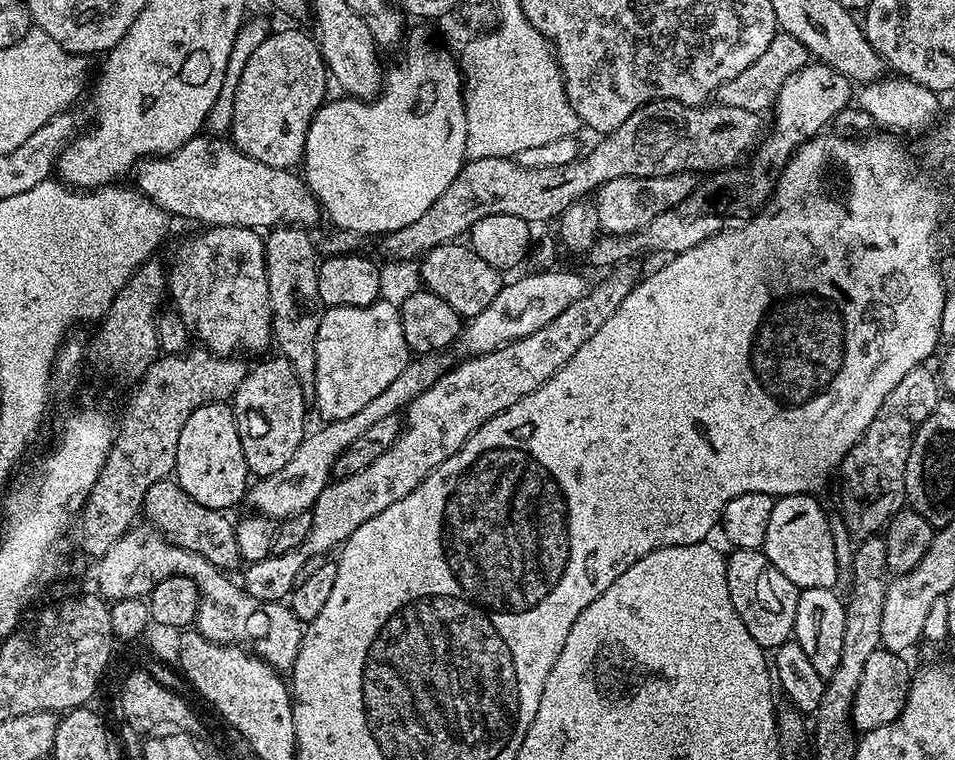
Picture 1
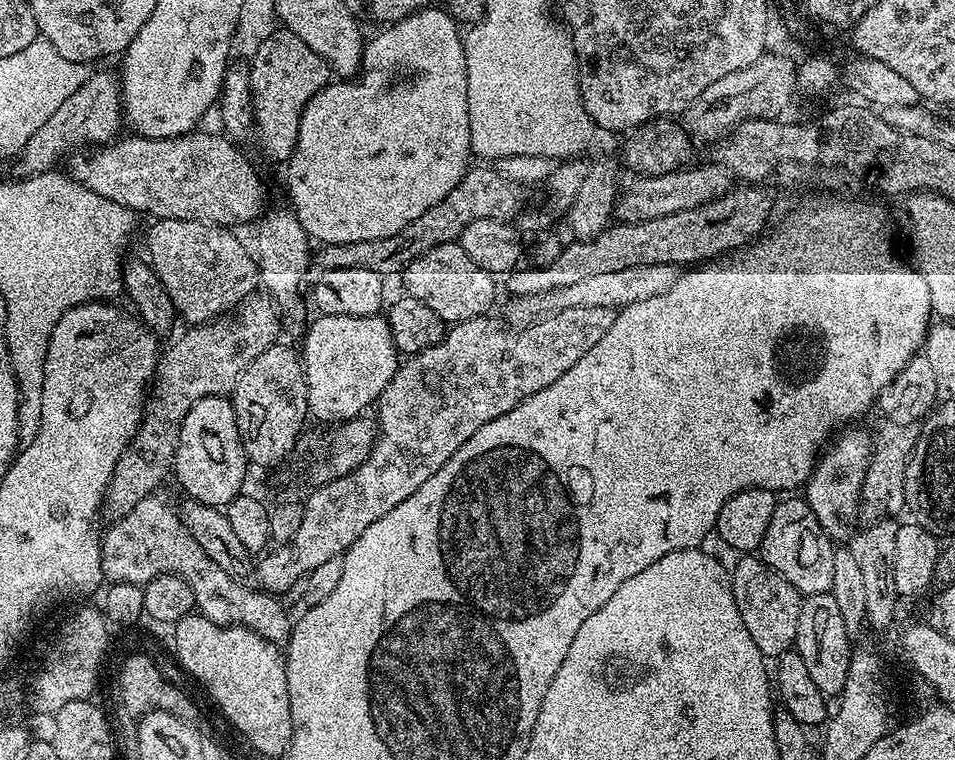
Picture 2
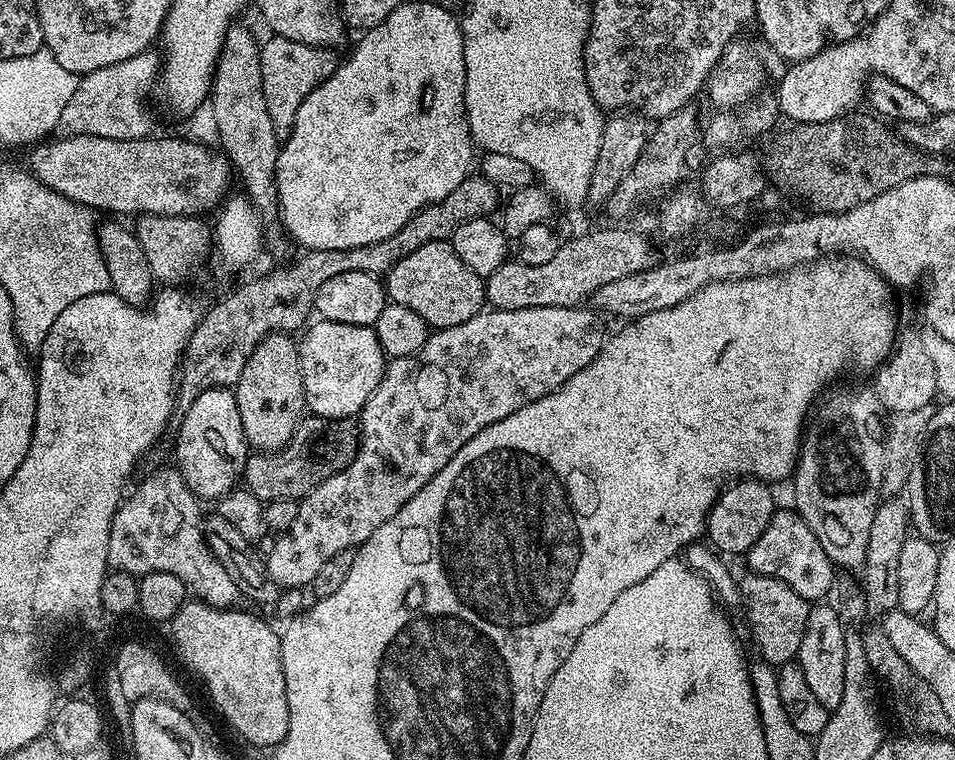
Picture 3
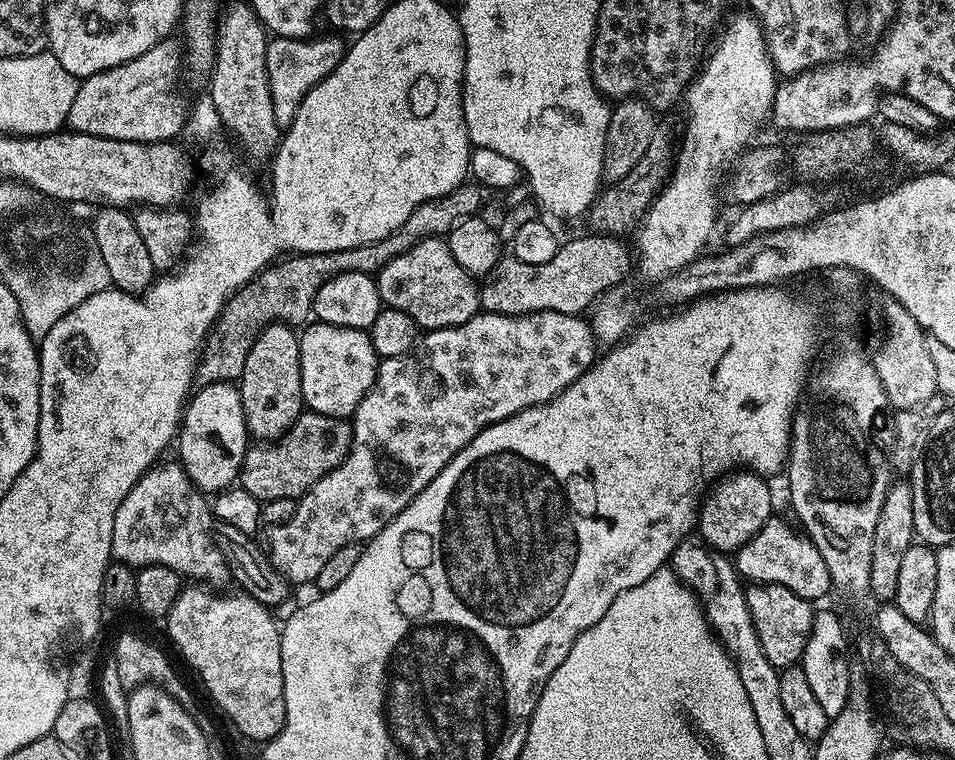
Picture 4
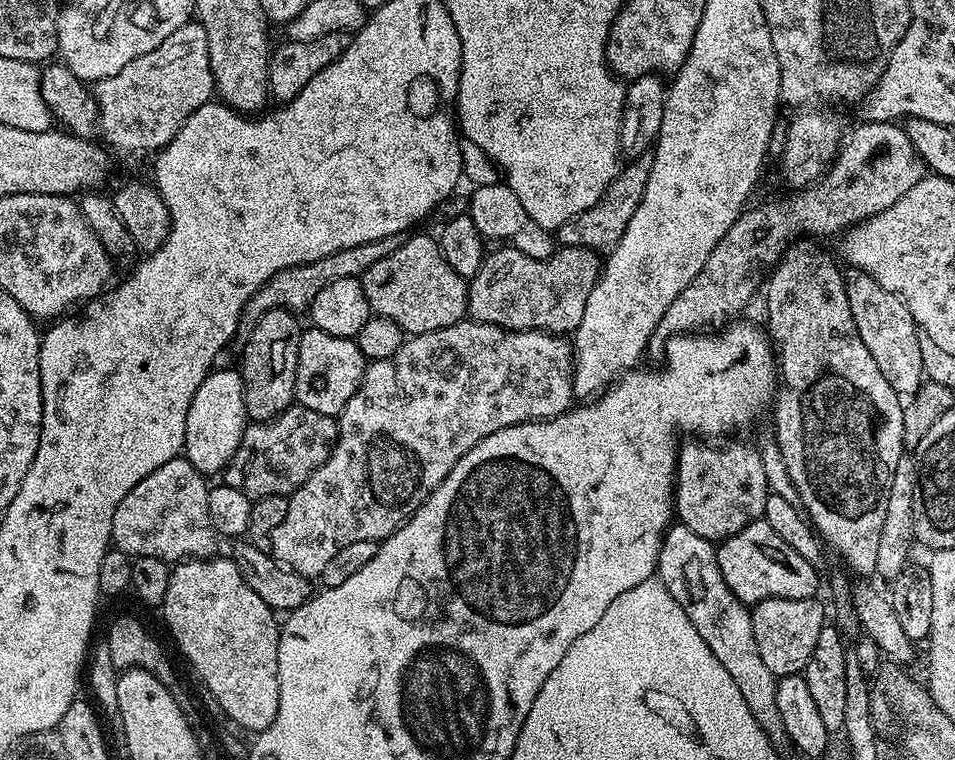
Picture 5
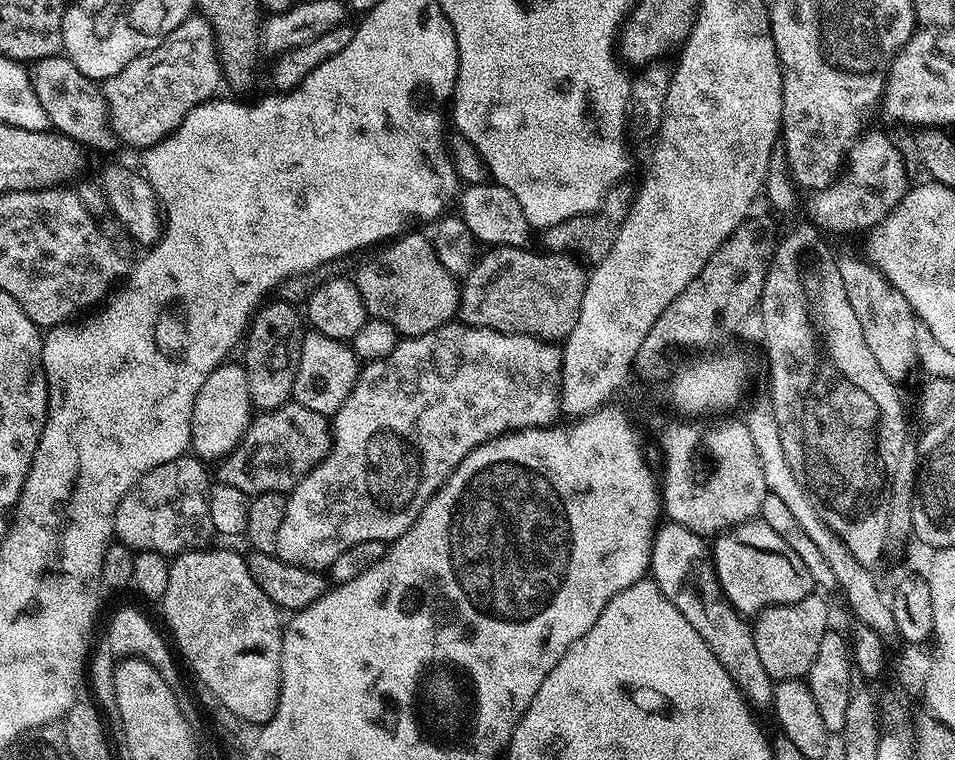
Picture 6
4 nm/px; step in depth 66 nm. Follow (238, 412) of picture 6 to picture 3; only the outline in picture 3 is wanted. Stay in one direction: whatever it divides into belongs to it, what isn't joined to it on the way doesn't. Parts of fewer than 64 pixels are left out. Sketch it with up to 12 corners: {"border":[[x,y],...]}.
{"border":[[211,388],[176,436],[201,501],[241,483],[250,455],[232,388]]}

